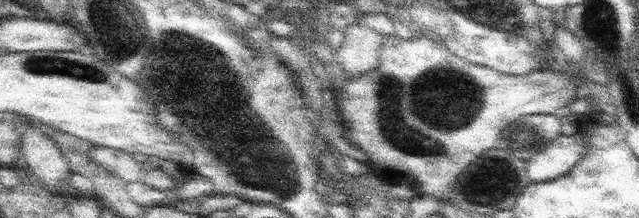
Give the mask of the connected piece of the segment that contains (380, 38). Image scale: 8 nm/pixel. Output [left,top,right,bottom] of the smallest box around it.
[337,21,387,78]

